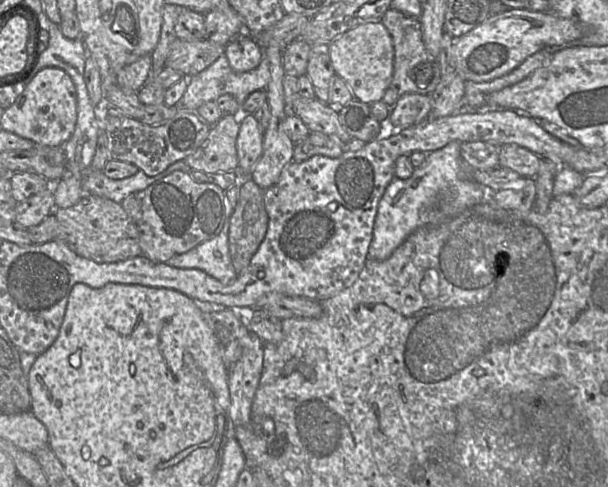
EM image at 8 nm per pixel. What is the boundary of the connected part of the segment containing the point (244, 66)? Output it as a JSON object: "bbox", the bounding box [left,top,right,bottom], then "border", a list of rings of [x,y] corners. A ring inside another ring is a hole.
{"bbox":[224,34,264,73],"border":[[[241,34],[225,45],[224,56],[233,71],[244,73],[260,65],[264,58],[264,47],[248,34]]]}

